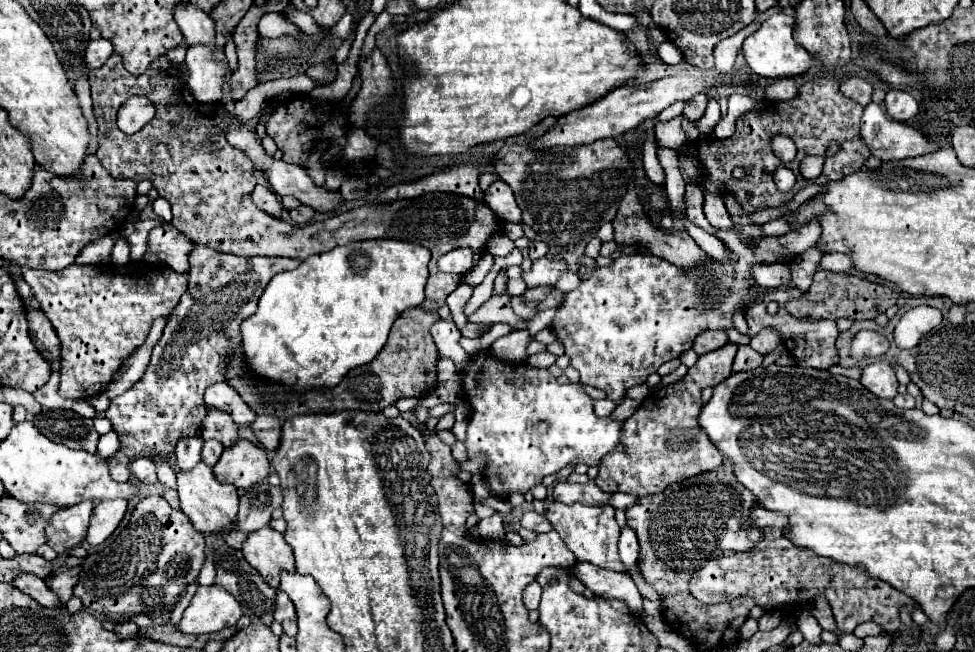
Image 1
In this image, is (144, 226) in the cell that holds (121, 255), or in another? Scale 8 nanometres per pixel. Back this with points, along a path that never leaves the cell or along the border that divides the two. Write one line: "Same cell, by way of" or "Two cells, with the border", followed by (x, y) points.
Two cells, with the border (119, 235), (123, 237), (123, 239), (126, 239), (126, 242), (128, 242), (128, 244), (130, 245), (131, 261)

